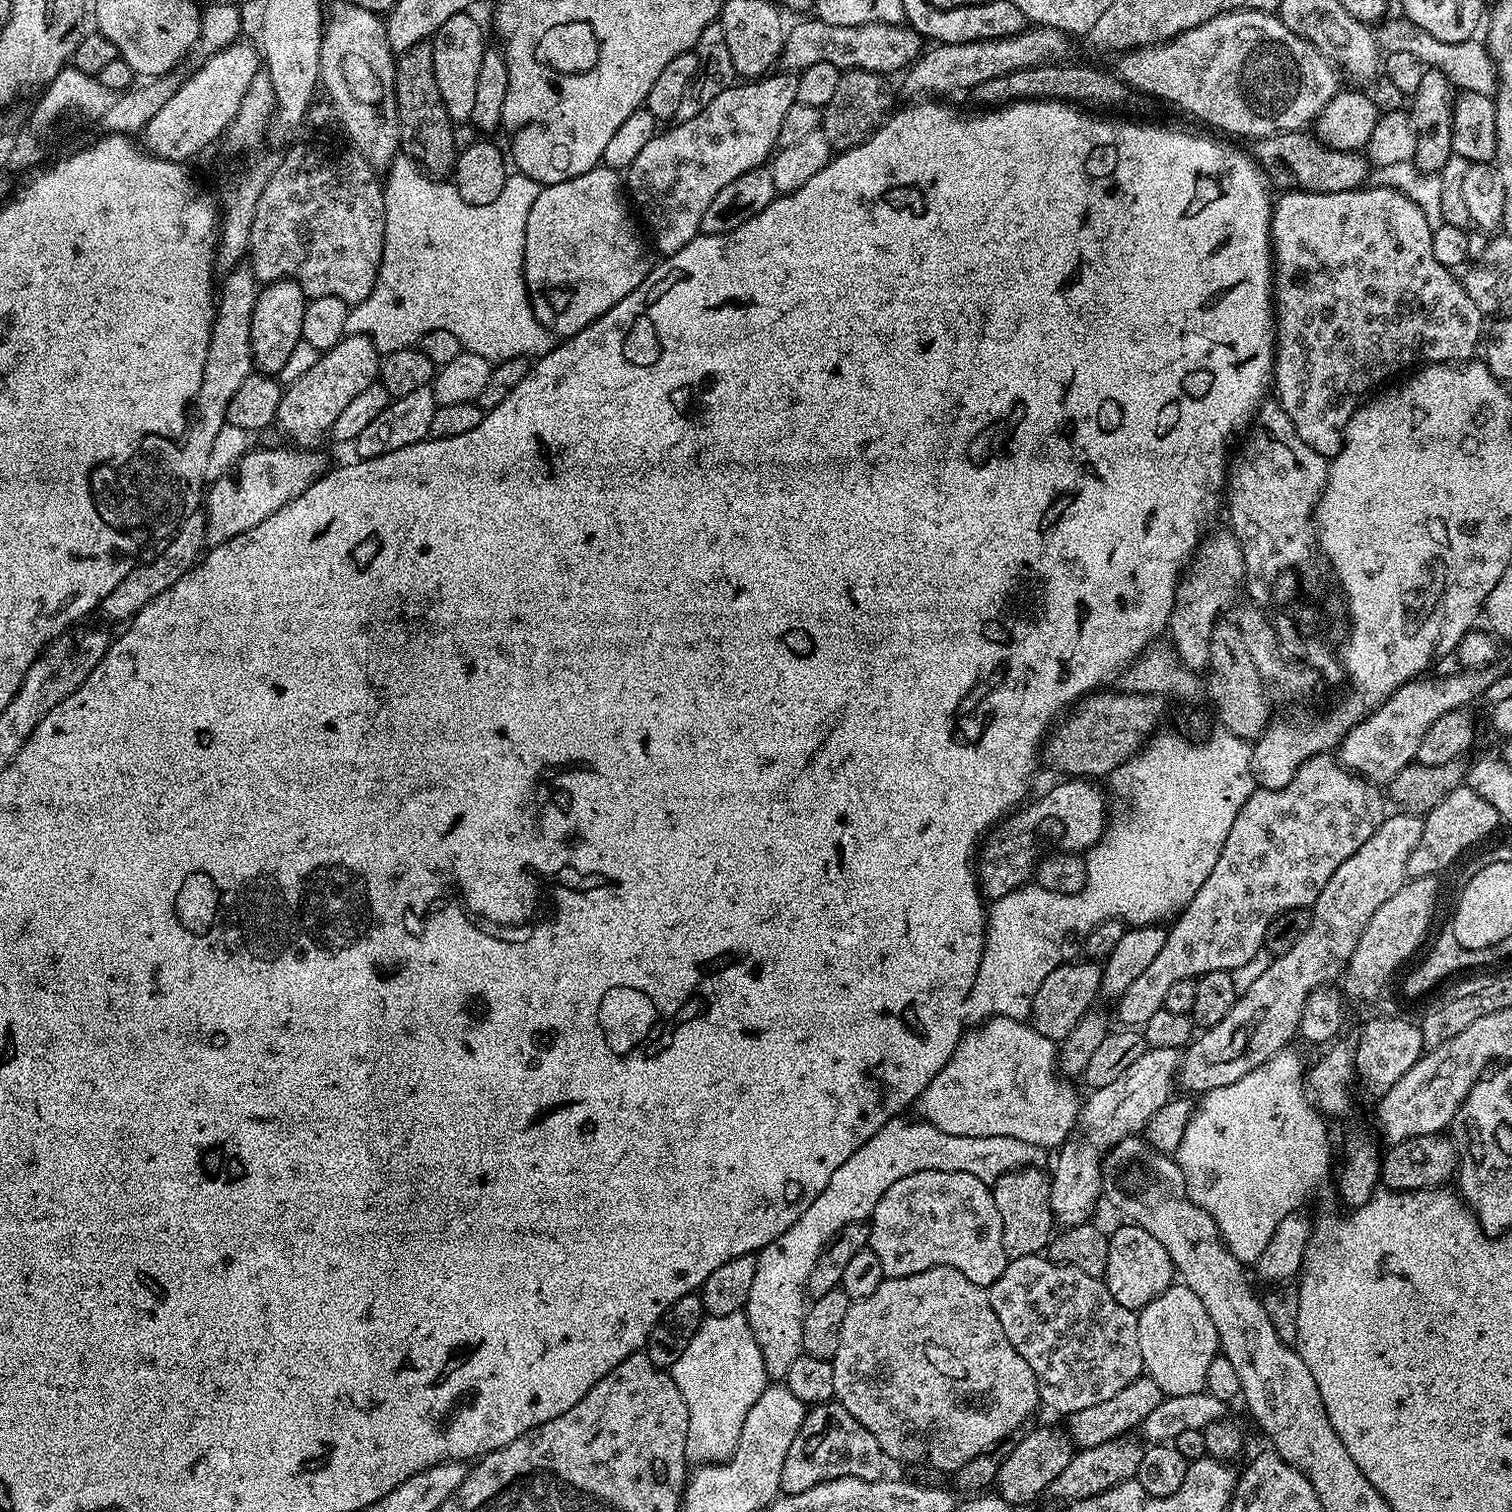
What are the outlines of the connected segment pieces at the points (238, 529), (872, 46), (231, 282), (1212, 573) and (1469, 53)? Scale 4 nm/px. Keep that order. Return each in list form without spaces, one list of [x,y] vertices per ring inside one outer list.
[[[299,446],[288,448],[260,448],[249,450],[234,469],[233,478],[215,481],[211,485],[212,493],[207,493],[206,519],[208,521],[209,545],[221,544],[246,530],[250,526],[258,526],[258,522],[266,522],[270,514],[282,510],[286,502],[298,498],[329,471],[328,456],[321,450],[309,450]]]
[[[818,18],[804,20],[787,29],[780,51],[778,68],[784,74],[799,74],[806,66],[829,63],[841,71],[866,69],[880,75],[909,67],[924,48],[923,37],[906,24],[863,24],[862,26],[831,26]]]
[[[241,262],[227,271],[227,276],[219,289],[216,318],[212,323],[210,346],[207,348],[206,366],[203,367],[202,384],[194,401],[198,412],[198,424],[193,423],[181,441],[182,446],[170,452],[169,473],[179,477],[184,488],[183,505],[190,510],[197,509],[202,502],[199,491],[206,484],[206,467],[215,435],[227,423],[230,400],[238,392],[238,387],[253,373],[254,362],[250,325],[253,321],[254,306],[260,286],[251,265]]]
[[[1232,530],[1216,532],[1209,540],[1207,537],[1188,561],[1176,586],[1176,606],[1168,618],[1168,628],[1177,644],[1175,647],[1182,656],[1184,651],[1183,659],[1188,659],[1193,669],[1209,667],[1211,635],[1217,621],[1225,615],[1223,612],[1235,602],[1243,580],[1246,580],[1244,555],[1240,540]]]
[[[1406,18],[1392,19],[1385,19],[1382,26],[1377,27],[1374,32],[1377,45],[1385,53],[1414,54],[1418,62],[1422,62],[1428,68],[1437,68],[1442,74],[1446,74],[1453,89],[1477,92],[1483,96],[1492,96],[1495,93],[1498,87],[1496,63],[1492,61],[1492,55],[1489,54],[1487,47],[1481,41],[1479,44],[1479,39],[1473,38],[1458,44],[1438,42],[1432,34],[1422,30],[1414,22]]]

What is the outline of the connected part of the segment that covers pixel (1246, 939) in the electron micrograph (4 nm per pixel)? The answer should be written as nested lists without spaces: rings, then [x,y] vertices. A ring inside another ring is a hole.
[[[1332,754],[1312,756],[1297,770],[1294,778],[1286,786],[1281,788],[1257,787],[1256,791],[1250,794],[1248,801],[1240,808],[1238,818],[1234,820],[1234,826],[1230,826],[1230,834],[1226,834],[1226,846],[1222,846],[1222,854],[1218,854],[1218,862],[1214,862],[1214,870],[1210,870],[1210,878],[1206,878],[1206,882],[1202,882],[1202,886],[1196,891],[1192,901],[1184,907],[1183,912],[1175,917],[1176,925],[1167,929],[1166,946],[1162,946],[1158,958],[1154,958],[1154,962],[1150,962],[1150,967],[1131,984],[1130,990],[1126,990],[1126,994],[1120,996],[1118,1007],[1120,1007],[1120,1020],[1124,1023],[1121,1025],[1142,1026],[1146,1022],[1150,1022],[1151,1016],[1159,1008],[1163,1008],[1170,985],[1173,982],[1179,982],[1181,978],[1198,978],[1210,970],[1232,972],[1246,966],[1246,962],[1250,962],[1250,958],[1257,956],[1264,948],[1266,930],[1270,926],[1270,922],[1274,922],[1274,918],[1281,916],[1283,912],[1289,912],[1295,908],[1311,909],[1318,894],[1322,894],[1322,886],[1326,886],[1326,882],[1330,882],[1334,870],[1338,870],[1338,866],[1342,866],[1342,862],[1346,862],[1346,858],[1350,858],[1350,854],[1354,854],[1354,850],[1358,850],[1358,846],[1362,846],[1362,842],[1366,842],[1366,838],[1370,838],[1370,834],[1374,834],[1374,830],[1378,830],[1378,826],[1382,826],[1386,815],[1384,800],[1386,804],[1385,793],[1377,785],[1373,784],[1371,780],[1365,780],[1363,776],[1357,776],[1355,772],[1351,772]]]

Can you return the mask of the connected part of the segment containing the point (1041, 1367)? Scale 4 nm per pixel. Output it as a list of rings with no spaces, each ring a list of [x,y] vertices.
[[[1041,1254],[1009,1260],[1006,1270],[1002,1270],[999,1278],[986,1291],[990,1298],[990,1306],[994,1306],[994,1314],[998,1314],[998,1322],[1002,1322],[1002,1330],[1006,1334],[1010,1346],[1014,1346],[1014,1350],[1018,1350],[1018,1354],[1022,1354],[1022,1358],[1026,1358],[1026,1366],[1030,1366],[1030,1370],[1034,1370],[1040,1404],[1048,1407],[1050,1411],[1071,1414],[1078,1410],[1086,1410],[1086,1406],[1095,1406],[1098,1402],[1106,1402],[1113,1394],[1118,1394],[1118,1390],[1130,1386],[1130,1382],[1137,1380],[1144,1372],[1142,1346],[1138,1346],[1138,1315],[1133,1309],[1118,1306],[1118,1302],[1114,1302],[1114,1294],[1110,1294],[1110,1290],[1104,1285],[1101,1277],[1086,1274],[1069,1264],[1056,1264],[1053,1260],[1048,1259],[1047,1255]]]

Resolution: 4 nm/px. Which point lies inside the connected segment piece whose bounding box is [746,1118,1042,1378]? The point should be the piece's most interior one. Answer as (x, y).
(777, 1304)

